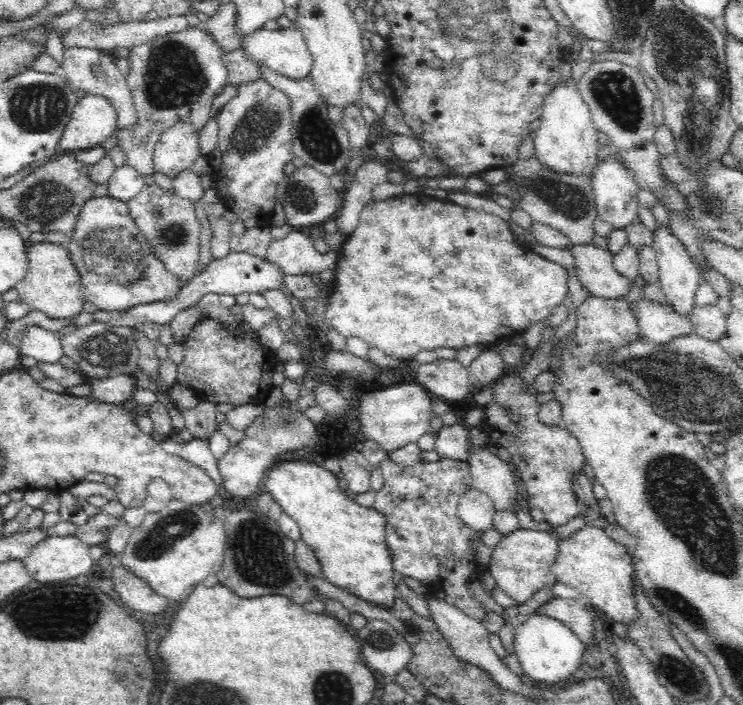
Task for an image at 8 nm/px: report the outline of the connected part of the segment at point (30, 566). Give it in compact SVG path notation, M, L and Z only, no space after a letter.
M74 535L48 536L30 550L23 565L37 582L84 578L93 565L88 549L89 546Z

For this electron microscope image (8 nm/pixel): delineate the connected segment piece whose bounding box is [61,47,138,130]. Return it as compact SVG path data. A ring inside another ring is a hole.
M68 47L64 49L64 59L61 72L68 80L69 88L86 90L88 95L107 98L116 110L117 130L133 129L137 125L137 112L133 106L131 90L127 86L127 77L114 64L112 53L88 47Z

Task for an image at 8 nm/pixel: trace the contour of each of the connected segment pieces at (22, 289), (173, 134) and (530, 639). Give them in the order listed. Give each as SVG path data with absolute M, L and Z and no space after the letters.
M43 240L29 245L26 255L29 272L15 287L20 293L19 299L32 311L40 310L51 319L76 317L82 313L87 302L82 293L82 277L74 267L68 249L62 244Z
M176 122L173 128L162 133L153 156L155 171L174 178L191 166L202 155L199 132L189 122Z
M534 613L514 631L514 652L521 666L520 672L526 673L526 676L544 684L556 684L560 680L568 680L578 670L584 644L574 631L559 620Z

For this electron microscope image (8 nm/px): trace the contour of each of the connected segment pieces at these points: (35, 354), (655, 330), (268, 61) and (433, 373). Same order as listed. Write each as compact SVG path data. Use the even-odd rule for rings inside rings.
M30 326L18 336L16 350L20 356L32 356L37 362L58 362L62 358L61 338L40 326Z
M642 298L634 304L628 304L638 319L641 338L656 343L666 343L671 339L693 333L693 325L669 306Z
M258 28L253 34L248 34L241 40L240 49L245 58L256 64L258 69L263 65L272 72L283 74L288 78L305 78L313 66L313 59L304 42L304 35L297 28L276 30Z
M440 358L419 365L415 372L418 384L447 403L459 402L471 392L469 370L458 359Z

